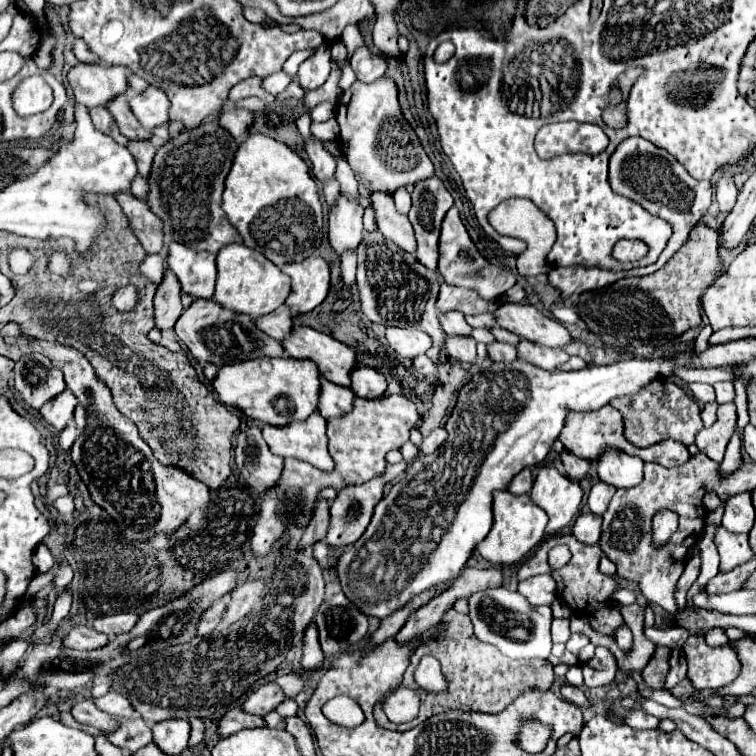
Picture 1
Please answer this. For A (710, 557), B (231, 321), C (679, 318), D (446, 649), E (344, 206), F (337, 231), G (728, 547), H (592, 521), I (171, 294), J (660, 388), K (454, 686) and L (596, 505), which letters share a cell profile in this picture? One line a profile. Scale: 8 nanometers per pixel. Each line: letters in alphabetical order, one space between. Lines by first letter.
A
B
C
D K
E F
G
H
I
J
L

